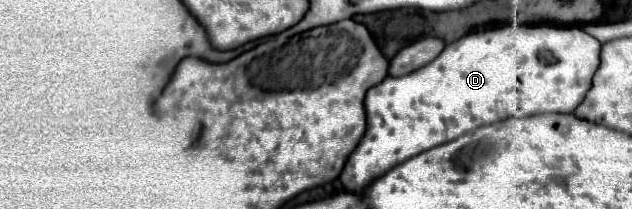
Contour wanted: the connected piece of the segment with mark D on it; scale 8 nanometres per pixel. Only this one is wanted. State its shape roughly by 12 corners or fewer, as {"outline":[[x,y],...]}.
{"outline":[[578,27],[470,33],[366,93],[340,181],[476,127],[572,113],[602,43]]}

